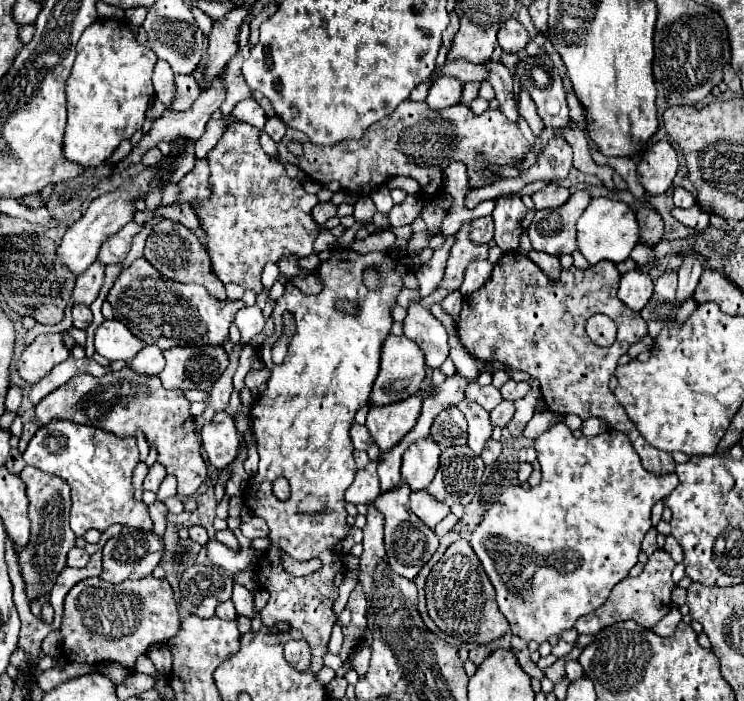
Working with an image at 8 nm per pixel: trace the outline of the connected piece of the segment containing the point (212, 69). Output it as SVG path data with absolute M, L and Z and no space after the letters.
M251 1L241 7L231 11L227 17L215 21L211 37L209 37L209 49L207 49L207 69L205 69L205 87L209 87L211 79L225 69L227 61L235 55L237 51L237 33L239 27L247 15Z

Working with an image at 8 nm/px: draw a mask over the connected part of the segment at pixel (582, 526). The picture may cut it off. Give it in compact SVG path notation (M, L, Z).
M561 421L557 425L553 425L549 431L545 431L541 437L535 439L535 449L537 449L537 459L541 463L541 471L543 471L543 479L537 487L509 487L505 493L501 493L499 501L495 501L489 511L485 513L481 525L473 531L471 537L471 547L477 553L485 573L489 575L495 591L497 591L497 605L499 611L505 615L505 619L511 625L513 635L519 635L525 641L537 641L543 643L547 641L551 635L559 635L565 629L571 629L575 625L575 621L587 613L593 613L611 593L611 589L629 575L629 569L637 563L637 553L641 549L641 541L645 537L645 533L651 529L651 507L659 501L665 499L675 487L677 487L677 475L675 473L667 473L667 475L655 475L647 469L643 469L639 455L635 453L635 447L631 445L629 437L625 433L619 433L615 429L607 429L601 435L595 437L579 437L575 439L571 429Z

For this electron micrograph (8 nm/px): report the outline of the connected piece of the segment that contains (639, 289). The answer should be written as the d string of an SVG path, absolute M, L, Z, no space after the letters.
M629 271L621 275L619 283L619 299L633 311L641 311L645 303L651 299L653 279L641 271Z

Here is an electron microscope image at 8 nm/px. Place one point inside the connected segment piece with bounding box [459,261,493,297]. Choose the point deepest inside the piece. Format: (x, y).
(478, 272)

